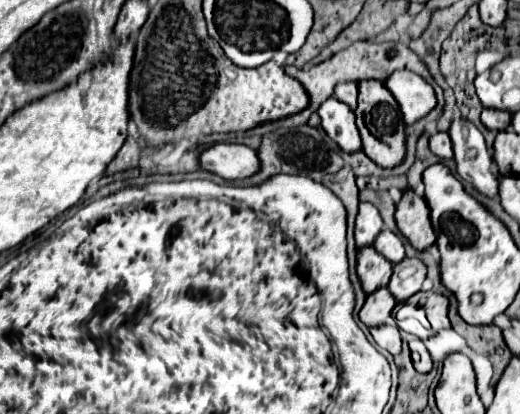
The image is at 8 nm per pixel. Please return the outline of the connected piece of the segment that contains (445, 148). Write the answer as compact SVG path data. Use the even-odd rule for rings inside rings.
M438 132L430 138L430 150L444 160L454 160L454 152L452 152L452 142L450 136L446 132Z

